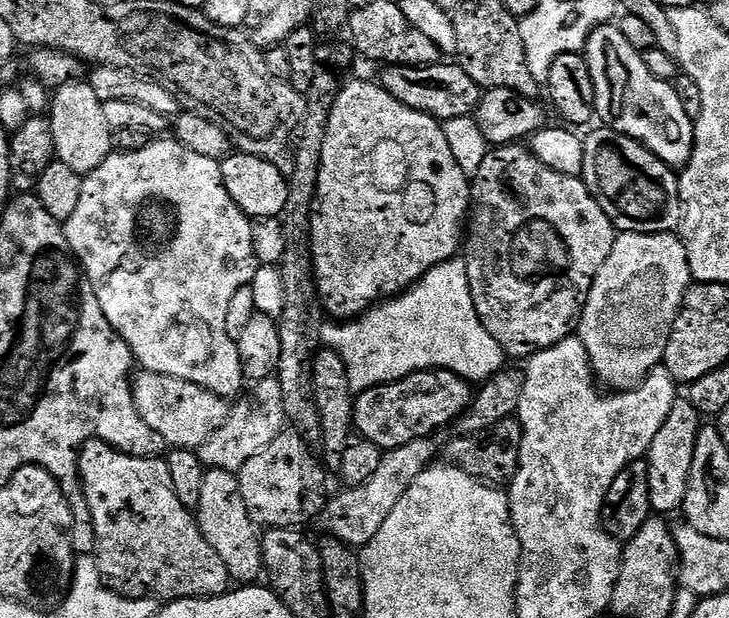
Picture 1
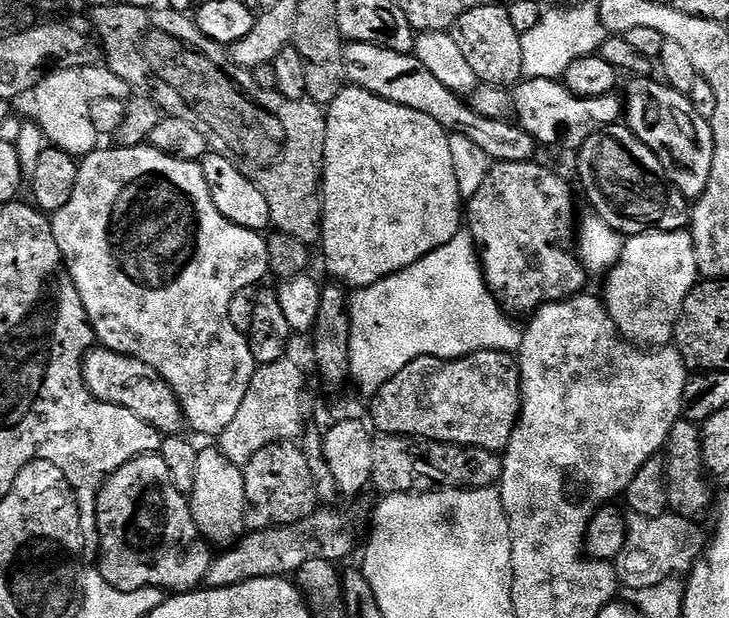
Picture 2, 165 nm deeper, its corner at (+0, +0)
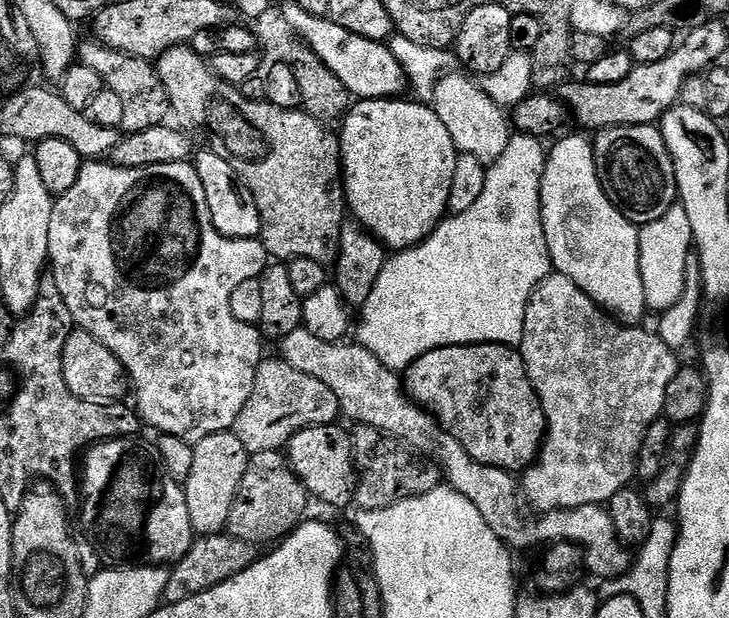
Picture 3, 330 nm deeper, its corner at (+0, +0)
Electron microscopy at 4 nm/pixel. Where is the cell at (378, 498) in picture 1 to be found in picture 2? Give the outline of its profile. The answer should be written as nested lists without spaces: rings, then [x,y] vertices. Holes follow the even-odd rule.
[[[324,506],[302,518],[302,522],[294,522],[281,528],[264,528],[261,532],[249,531],[244,539],[231,548],[223,549],[213,559],[204,584],[208,588],[229,588],[258,578],[288,578],[303,563],[310,562],[310,558],[341,562],[355,550],[356,536],[352,532],[344,532],[344,516],[335,512],[336,510],[335,507]]]

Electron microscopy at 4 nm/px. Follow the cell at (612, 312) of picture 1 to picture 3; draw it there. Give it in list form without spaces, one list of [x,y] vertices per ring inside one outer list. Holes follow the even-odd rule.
[[[678,202],[666,210],[658,222],[650,222],[640,228],[638,238],[638,266],[642,274],[642,290],[645,300],[653,313],[659,314],[670,310],[674,302],[682,296],[686,280],[686,258],[694,251],[690,218]]]

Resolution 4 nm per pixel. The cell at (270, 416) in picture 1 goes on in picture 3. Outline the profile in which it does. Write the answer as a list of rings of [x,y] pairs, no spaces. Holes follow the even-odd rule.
[[[265,358],[260,361],[258,374],[254,378],[254,390],[250,390],[250,398],[246,398],[246,406],[242,406],[242,414],[236,419],[235,434],[246,446],[248,453],[281,451],[304,428],[313,428],[323,424],[334,424],[341,419],[340,403],[334,398],[334,390],[318,378],[310,378],[310,374],[302,374],[302,370],[294,370],[283,358]]]

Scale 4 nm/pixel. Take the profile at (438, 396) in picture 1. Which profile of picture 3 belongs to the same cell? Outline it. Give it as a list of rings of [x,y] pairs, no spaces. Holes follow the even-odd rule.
[[[455,344],[430,350],[404,369],[402,379],[409,400],[425,408],[479,464],[523,474],[536,460],[544,444],[548,423],[542,402],[530,382],[526,362],[515,347],[507,344]]]

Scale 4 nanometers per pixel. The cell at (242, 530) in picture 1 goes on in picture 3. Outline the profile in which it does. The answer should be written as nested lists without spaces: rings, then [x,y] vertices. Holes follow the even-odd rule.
[[[232,430],[210,434],[210,438],[202,438],[202,442],[195,444],[194,466],[182,487],[186,510],[190,510],[190,522],[197,537],[219,536],[227,529],[238,486],[242,486],[242,474],[246,474],[249,455],[246,446],[242,446]]]

